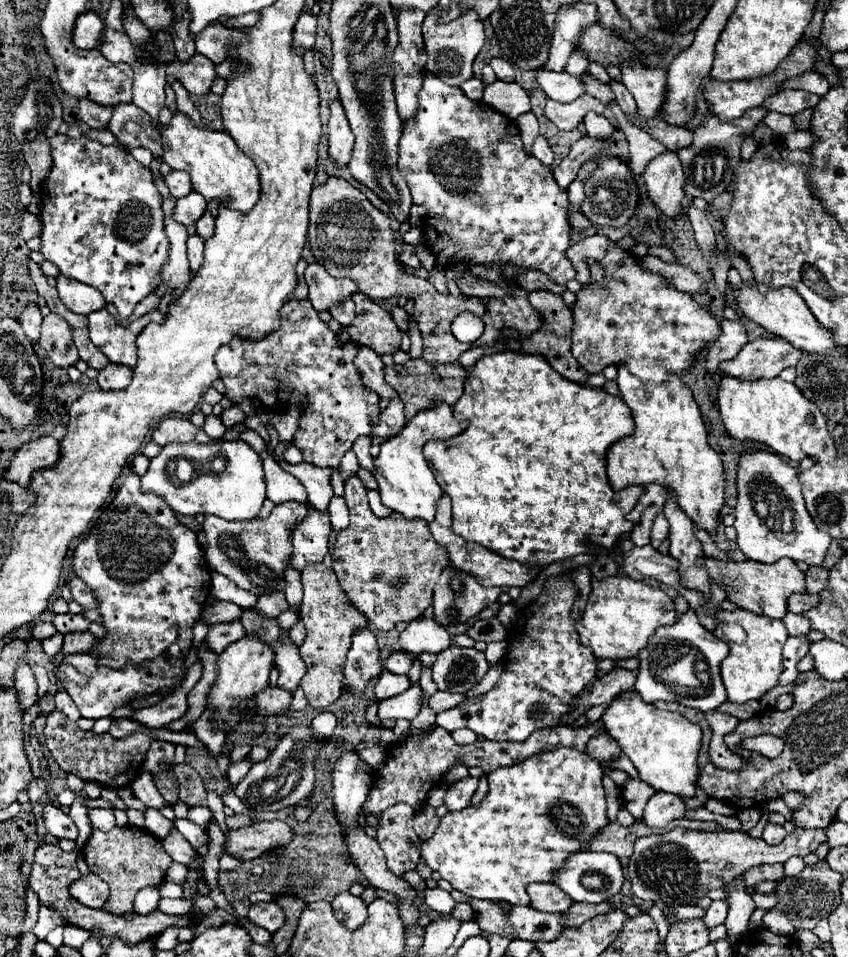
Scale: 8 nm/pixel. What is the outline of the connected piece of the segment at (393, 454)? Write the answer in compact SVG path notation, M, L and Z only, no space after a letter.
M435 402L427 410L419 410L411 420L405 422L401 432L397 436L387 438L381 444L381 452L377 458L373 458L375 464L375 480L379 484L379 494L381 502L391 508L393 512L403 514L405 518L423 518L427 522L433 520L435 516L435 504L441 498L443 490L439 482L435 480L433 470L429 468L427 460L423 458L421 450L427 440L447 440L449 436L455 436L465 430L463 422L457 422L453 418L451 406L445 402Z

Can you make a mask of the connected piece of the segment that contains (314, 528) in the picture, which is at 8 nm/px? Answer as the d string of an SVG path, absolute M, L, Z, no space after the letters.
M311 510L293 532L291 566L301 572L305 566L321 564L329 550L329 532L329 514Z

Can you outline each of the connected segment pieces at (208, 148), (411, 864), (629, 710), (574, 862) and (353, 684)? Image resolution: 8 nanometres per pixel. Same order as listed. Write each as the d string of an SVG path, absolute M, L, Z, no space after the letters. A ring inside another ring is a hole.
M175 112L169 126L159 128L165 144L163 162L173 170L185 170L191 176L193 190L203 194L209 202L217 198L221 202L229 200L229 208L249 212L259 200L259 176L253 160L235 144L235 140L225 130L213 130L207 124L193 124L193 120Z
M397 804L389 806L379 818L375 840L385 850L387 866L391 866L397 876L413 870L419 862L421 840L413 830L413 816L413 808L407 804Z
M633 690L619 694L603 712L601 722L605 730L621 744L623 752L631 758L641 780L661 792L671 792L677 796L695 794L699 776L697 752L701 744L701 728L697 728L697 724L691 724L681 714L657 710Z
M575 852L573 856L569 856L563 864L563 868L559 868L557 872L553 872L553 884L557 884L573 902L603 902L609 900L611 896L615 896L621 886L623 886L623 868L617 856L607 854L607 852ZM585 876L595 876L595 886L587 886L583 880Z
M359 628L353 634L353 644L347 654L345 664L345 686L351 692L363 692L369 680L383 672L379 664L379 648L375 642L375 634L369 628Z

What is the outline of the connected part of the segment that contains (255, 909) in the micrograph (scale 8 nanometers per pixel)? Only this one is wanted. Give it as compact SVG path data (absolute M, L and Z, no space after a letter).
M257 902L257 904L251 904L247 918L249 918L249 922L269 930L271 934L277 928L281 928L281 924L285 922L283 910L275 902Z

